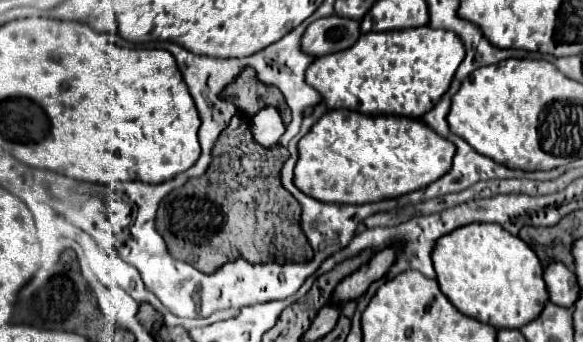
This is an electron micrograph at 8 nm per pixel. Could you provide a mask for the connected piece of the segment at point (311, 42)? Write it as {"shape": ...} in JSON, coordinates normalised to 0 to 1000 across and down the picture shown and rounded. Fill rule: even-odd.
{"shape":[[[561,47],[533,64],[516,111],[520,152],[547,170],[599,140],[619,105],[616,64],[588,47]]]}

